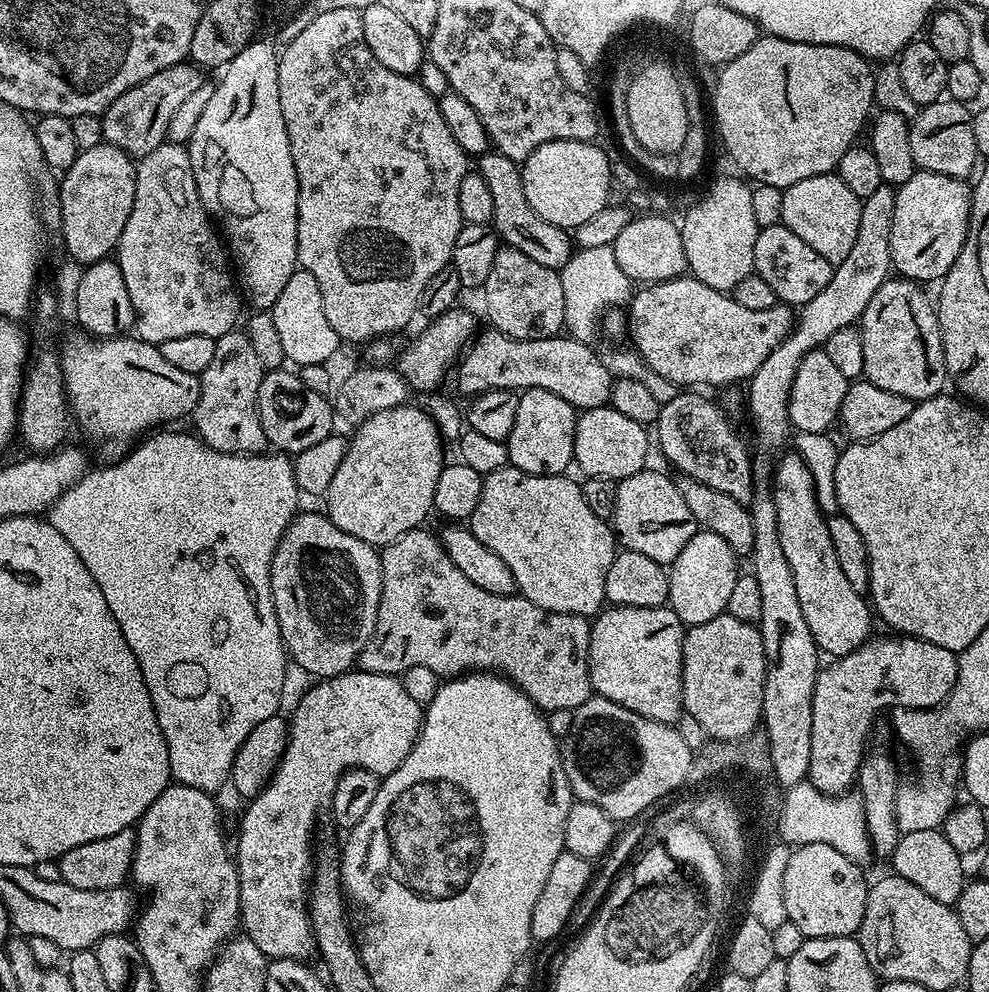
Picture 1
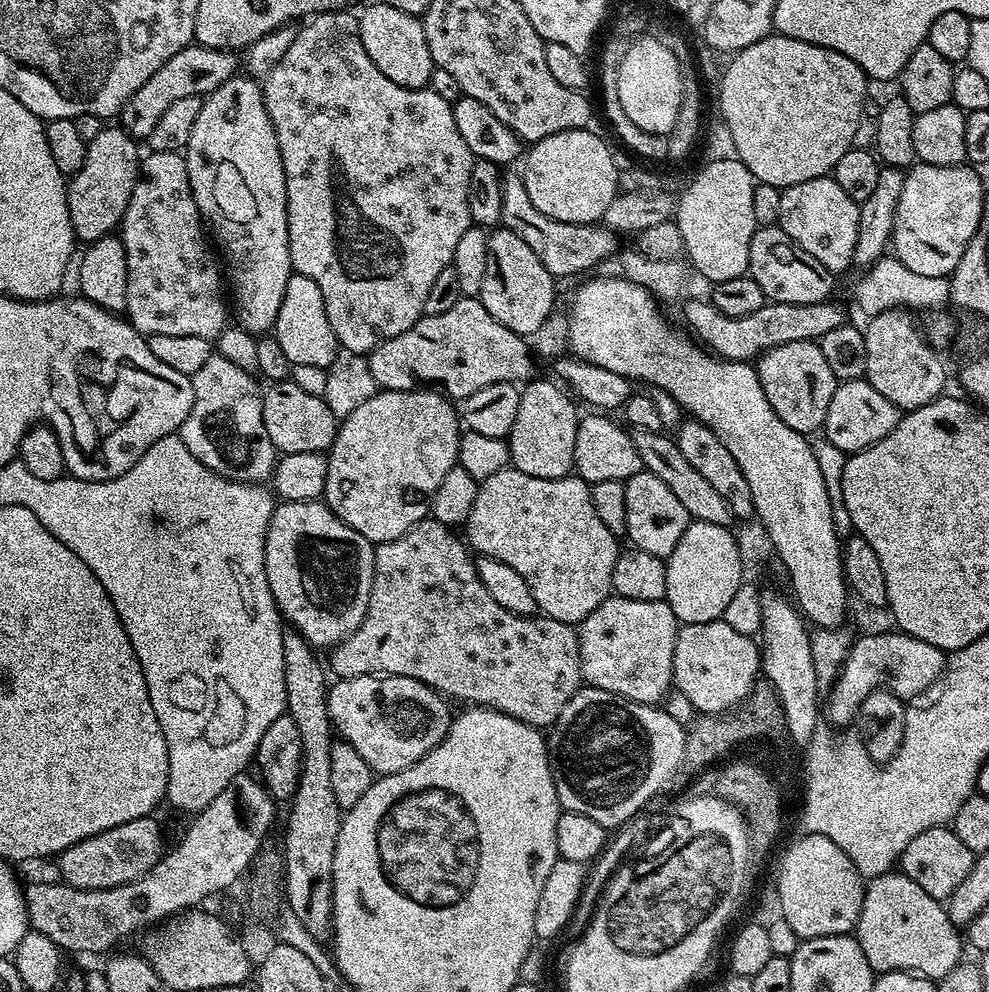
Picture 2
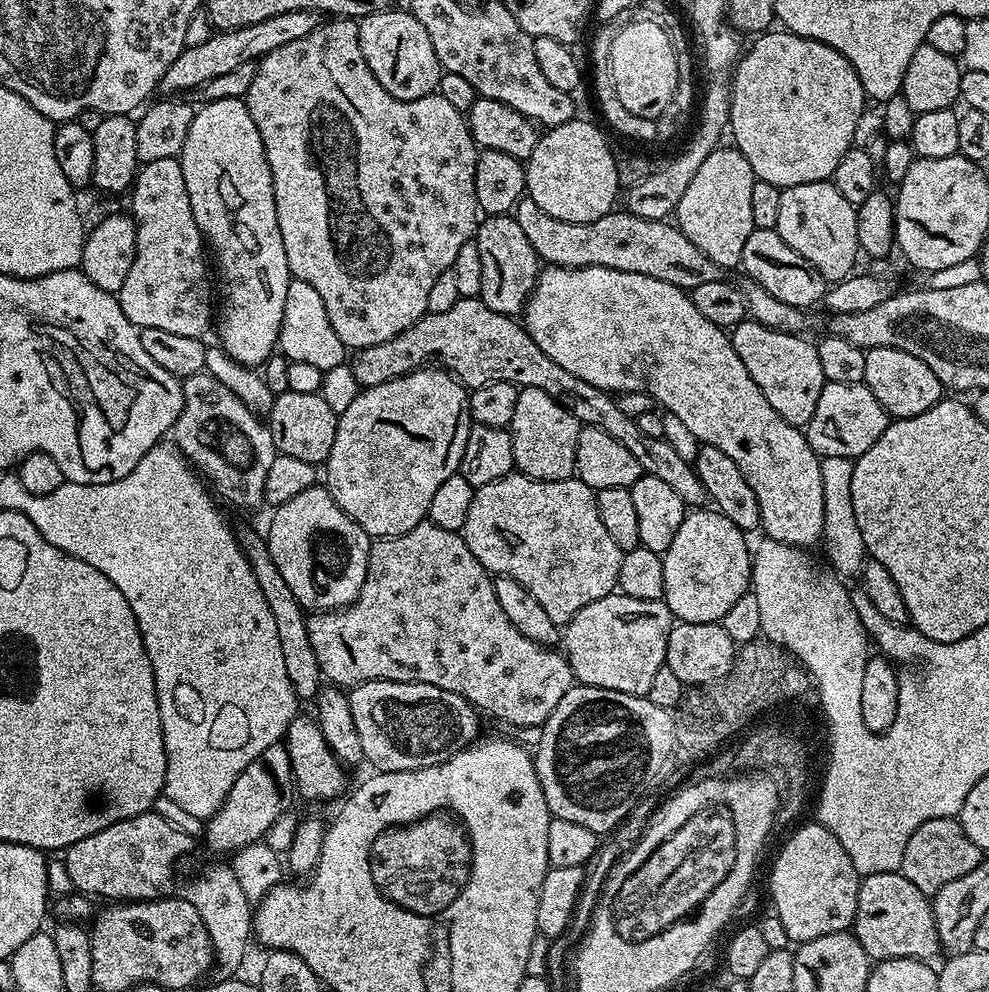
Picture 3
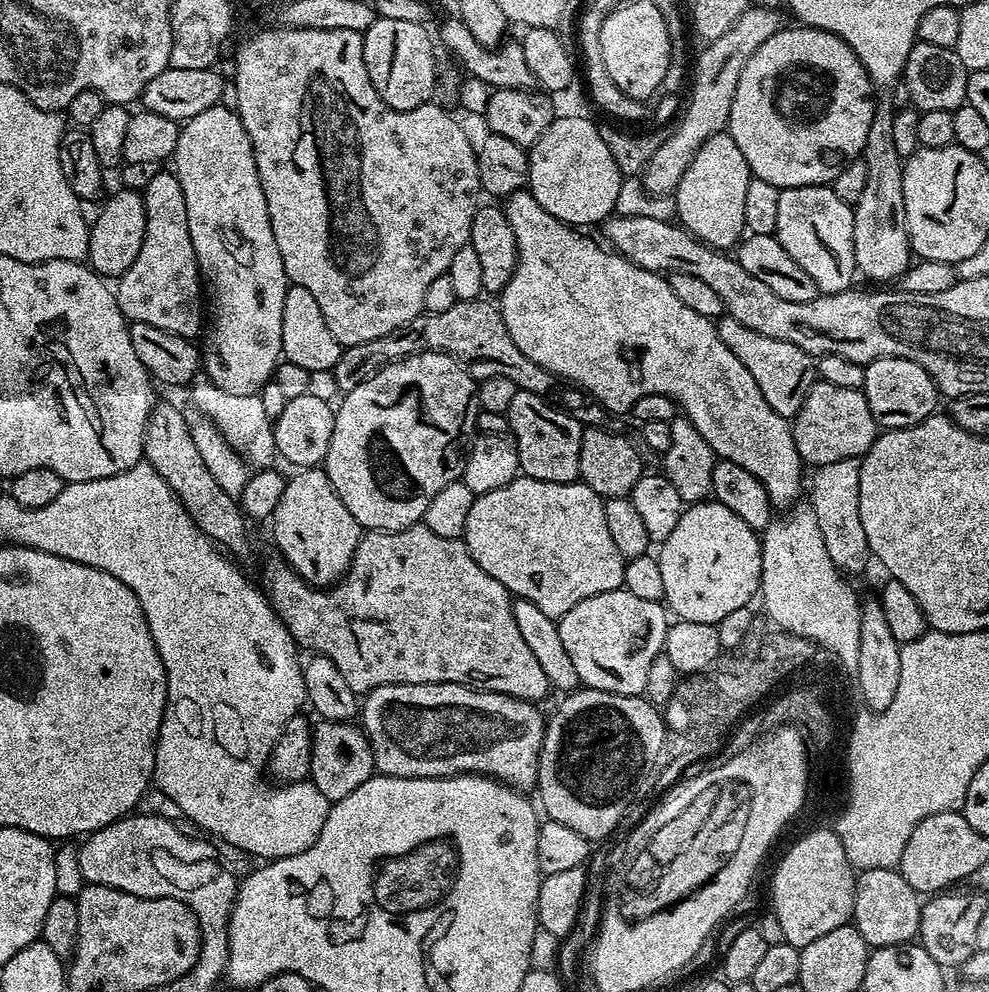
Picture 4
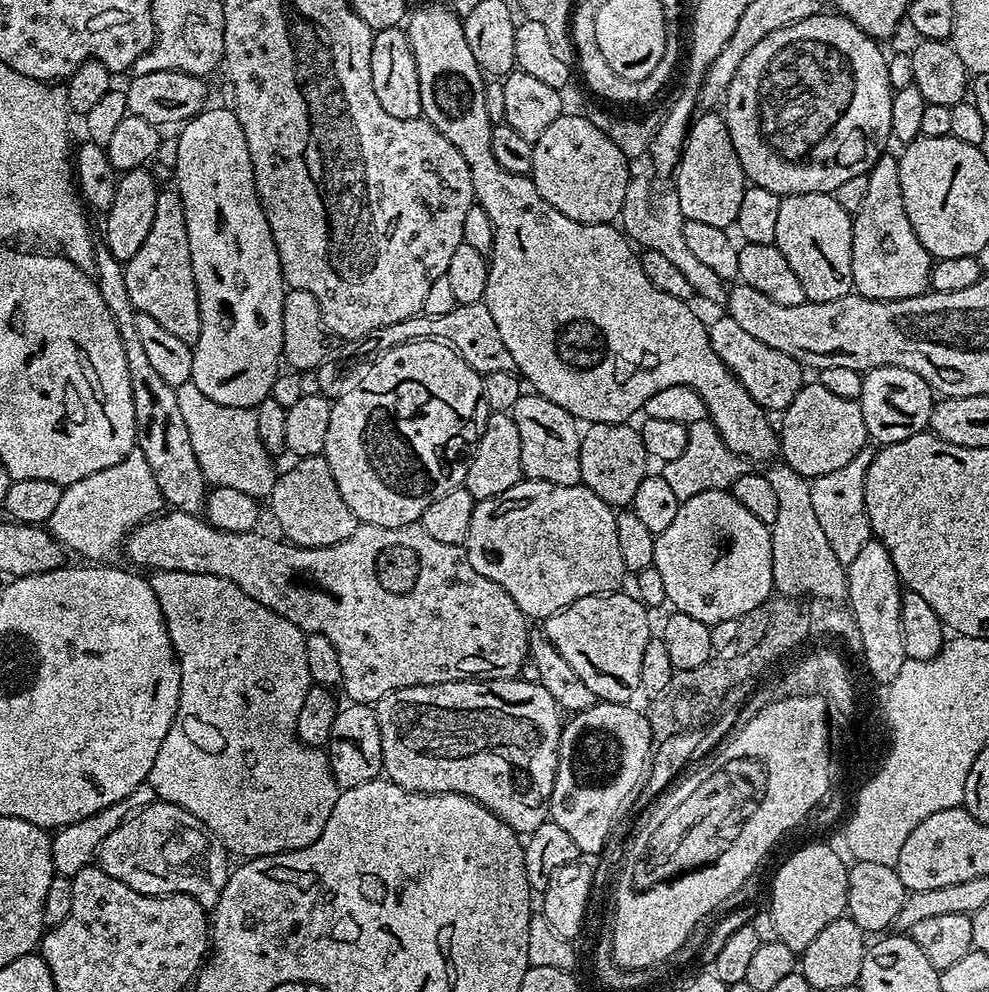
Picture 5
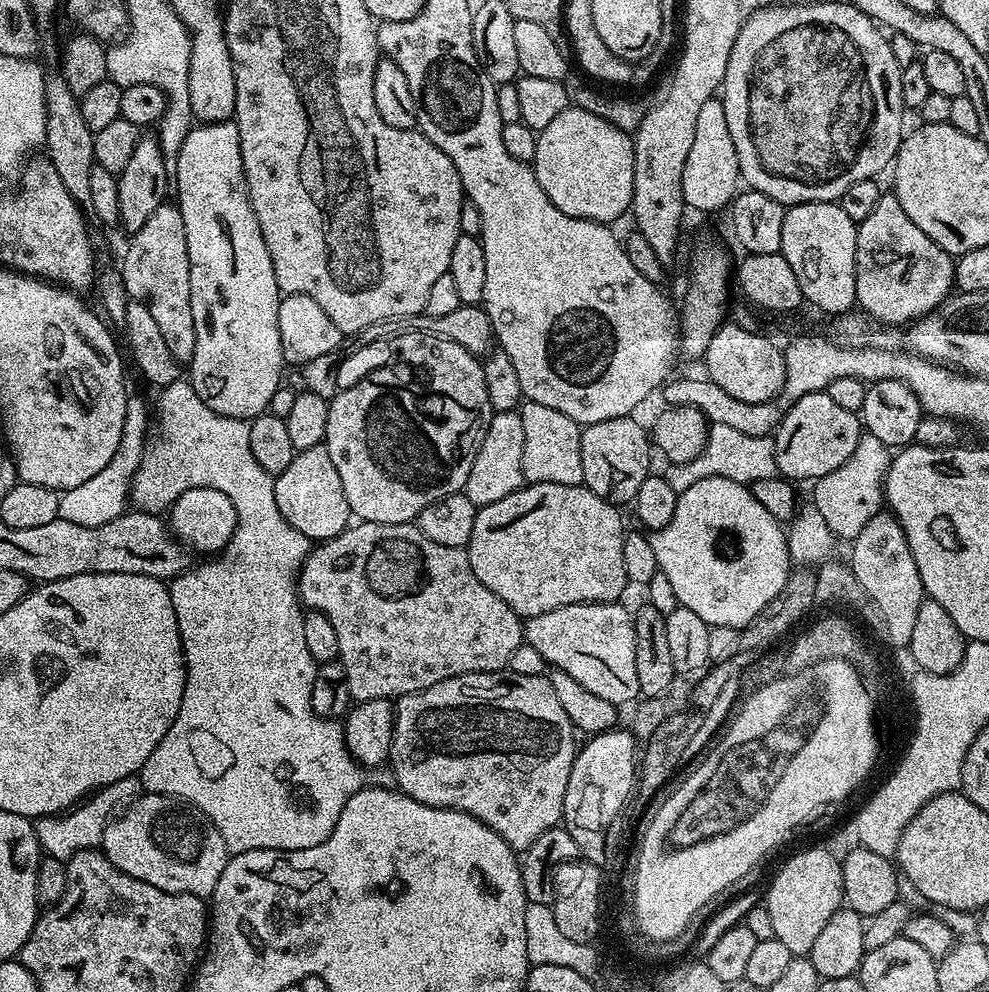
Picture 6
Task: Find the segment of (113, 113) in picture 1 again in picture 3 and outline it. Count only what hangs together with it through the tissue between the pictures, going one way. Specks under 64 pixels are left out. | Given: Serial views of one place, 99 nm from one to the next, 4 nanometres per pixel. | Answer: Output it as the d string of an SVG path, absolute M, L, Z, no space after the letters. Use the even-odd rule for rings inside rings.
M300 9L276 14L265 21L242 26L238 30L213 31L212 35L206 38L206 42L189 45L178 54L178 58L174 58L170 70L166 70L166 74L160 79L159 91L164 94L188 94L184 92L190 91L191 88L203 89L212 80L234 71L242 63L251 64L259 61L260 57L270 54L270 50L286 46L286 42L306 38L306 34L320 27L321 23L321 17L317 13Z

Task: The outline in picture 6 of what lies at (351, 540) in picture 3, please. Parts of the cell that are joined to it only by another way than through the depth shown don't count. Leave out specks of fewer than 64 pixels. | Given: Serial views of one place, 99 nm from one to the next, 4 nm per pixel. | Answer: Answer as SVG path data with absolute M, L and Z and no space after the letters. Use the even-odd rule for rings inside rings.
M323 444L297 452L294 462L286 466L282 475L275 477L273 484L276 485L272 488L272 496L280 511L279 519L290 522L290 526L306 534L308 540L333 540L349 527L353 515L346 502L346 490L342 490L342 478L338 478L338 470Z

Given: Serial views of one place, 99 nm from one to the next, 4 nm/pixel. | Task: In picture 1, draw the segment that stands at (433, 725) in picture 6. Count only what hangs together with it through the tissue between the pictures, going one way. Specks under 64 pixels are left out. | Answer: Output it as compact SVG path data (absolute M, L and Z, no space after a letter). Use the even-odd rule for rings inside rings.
M349 670L338 674L320 678L315 681L316 684L300 701L296 704L292 716L288 720L288 745L284 751L284 756L280 759L280 765L276 768L276 773L268 780L268 784L256 796L247 801L248 809L244 812L244 817L240 820L240 837L234 840L234 859L236 862L236 873L240 883L240 922L243 935L252 939L254 946L262 950L262 954L268 957L269 961L274 960L302 960L307 961L308 955L316 952L316 943L312 937L312 927L308 921L308 906L306 897L308 895L308 885L310 883L310 873L314 867L314 844L312 848L312 831L316 828L316 815L320 811L327 809L332 803L332 792L336 788L338 778L346 770L351 768L365 768L376 773L383 778L388 773L395 770L403 760L408 757L414 742L420 736L420 726L422 723L422 704L419 704L410 693L404 689L403 679L386 672L366 672L363 670ZM312 784L320 792L312 792Z

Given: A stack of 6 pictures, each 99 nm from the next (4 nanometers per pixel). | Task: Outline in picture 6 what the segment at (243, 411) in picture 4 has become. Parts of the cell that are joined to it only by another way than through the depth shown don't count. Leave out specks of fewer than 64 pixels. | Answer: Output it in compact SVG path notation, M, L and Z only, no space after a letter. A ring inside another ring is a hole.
M184 378L159 389L158 396L160 401L156 404L156 418L154 414L154 435L147 441L144 457L132 479L131 503L142 512L164 514L186 490L222 490L222 494L226 494L226 498L234 502L236 536L244 538L249 534L259 533L256 531L260 528L260 484L256 481L256 476L258 477L260 467L258 458L254 458L254 450L250 446L249 421L223 416L210 410L210 406L206 406L206 402L198 398L191 382Z

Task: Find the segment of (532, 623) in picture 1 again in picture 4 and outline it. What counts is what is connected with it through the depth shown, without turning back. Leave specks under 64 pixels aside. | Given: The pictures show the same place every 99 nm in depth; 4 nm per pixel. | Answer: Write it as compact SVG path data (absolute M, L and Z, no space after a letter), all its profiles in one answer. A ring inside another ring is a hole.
M422 522L411 524L410 527L397 532L365 531L354 550L354 558L348 567L348 572L344 574L340 583L333 584L330 588L313 588L311 584L305 584L304 579L293 568L288 567L283 559L276 558L264 568L262 592L275 610L276 617L288 627L288 633L297 645L301 649L309 648L307 650L309 653L330 658L334 666L338 666L342 678L346 678L350 690L354 690L357 694L367 694L378 686L391 684L464 684L467 688L478 688L481 692L497 692L512 696L515 700L540 702L540 699L550 692L550 685L545 672L542 671L542 665L534 659L530 646L526 646L522 634L518 631L518 622L514 622L513 597L504 589L502 582L498 582L498 578L490 578L490 574L486 574L486 570L482 570L482 566L474 562L463 539L441 538Z

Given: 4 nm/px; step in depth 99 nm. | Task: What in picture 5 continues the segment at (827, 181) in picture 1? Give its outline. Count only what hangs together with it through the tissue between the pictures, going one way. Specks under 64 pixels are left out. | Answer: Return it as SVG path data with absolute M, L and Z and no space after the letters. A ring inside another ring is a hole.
M811 192L810 194L794 194L793 196L785 196L781 199L778 206L778 223L776 228L776 248L782 254L782 258L786 258L786 262L790 262L790 270L794 270L794 274L798 274L798 282L802 282L802 290L804 291L805 301L813 300L814 302L834 302L834 298L842 298L849 295L853 291L852 287L852 216L842 210L842 206L838 206L835 195L826 192Z

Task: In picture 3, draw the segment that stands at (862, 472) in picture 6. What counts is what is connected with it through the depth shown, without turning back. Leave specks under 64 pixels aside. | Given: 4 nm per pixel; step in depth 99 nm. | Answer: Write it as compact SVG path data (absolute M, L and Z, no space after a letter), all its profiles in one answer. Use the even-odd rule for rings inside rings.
M825 456L821 459L822 470L822 510L824 511L824 534L822 549L832 563L831 571L837 577L859 577L864 571L866 542L862 542L862 530L854 518L854 498L850 498L850 478L854 478L854 463L847 456Z

